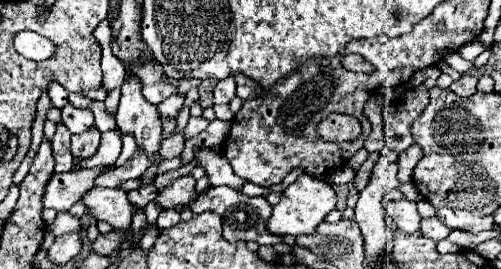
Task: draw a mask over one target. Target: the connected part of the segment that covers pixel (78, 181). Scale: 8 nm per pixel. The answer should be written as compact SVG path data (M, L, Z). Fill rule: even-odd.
M108 166L96 168L78 168L66 174L54 174L48 182L44 194L44 208L54 208L56 212L70 210L84 194L94 188L94 180L106 170Z

